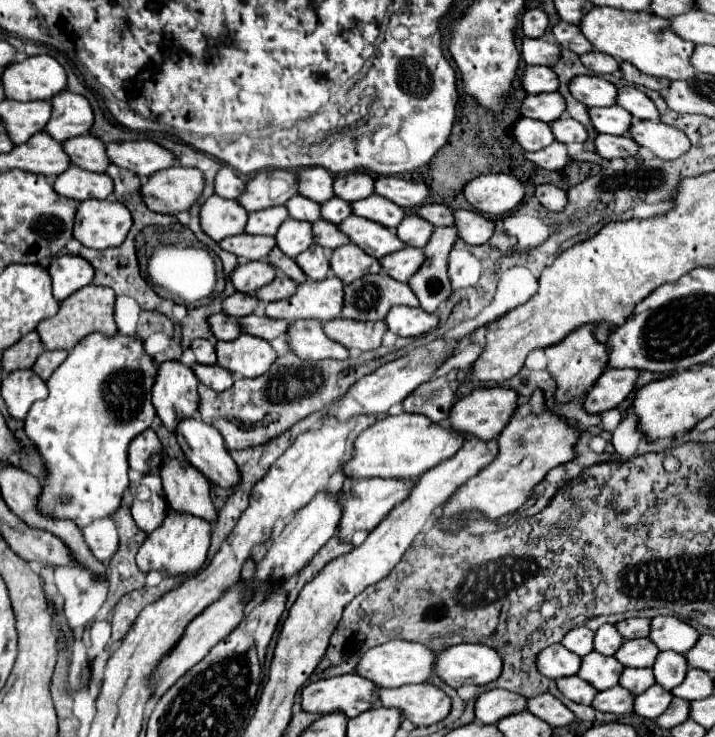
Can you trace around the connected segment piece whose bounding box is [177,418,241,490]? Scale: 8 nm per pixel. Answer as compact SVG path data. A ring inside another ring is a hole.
M183 420L179 422L179 430L177 430L177 442L185 454L185 458L209 480L213 482L215 486L221 486L225 490L229 488L237 488L239 482L241 482L241 474L239 474L239 468L235 464L235 460L231 458L231 454L227 452L225 448L225 442L223 442L223 436L219 434L219 430L215 430L213 426L207 426L205 422L201 420Z

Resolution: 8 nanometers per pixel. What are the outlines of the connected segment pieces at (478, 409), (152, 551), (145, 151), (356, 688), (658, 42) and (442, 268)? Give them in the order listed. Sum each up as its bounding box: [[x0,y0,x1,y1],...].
[[449,386,519,440],[137,514,211,578],[107,140,175,178],[301,672,377,718],[581,8,695,80],[407,228,455,312]]

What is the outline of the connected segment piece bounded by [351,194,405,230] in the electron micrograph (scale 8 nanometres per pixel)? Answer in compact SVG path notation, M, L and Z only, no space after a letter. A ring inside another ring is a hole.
M375 194L351 202L351 212L361 218L369 218L377 224L383 224L391 230L405 218L405 210L401 206L393 206L393 202L387 202L385 198L379 198Z

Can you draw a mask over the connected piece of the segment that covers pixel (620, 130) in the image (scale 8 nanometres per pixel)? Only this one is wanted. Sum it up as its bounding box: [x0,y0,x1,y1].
[589,106,631,134]

